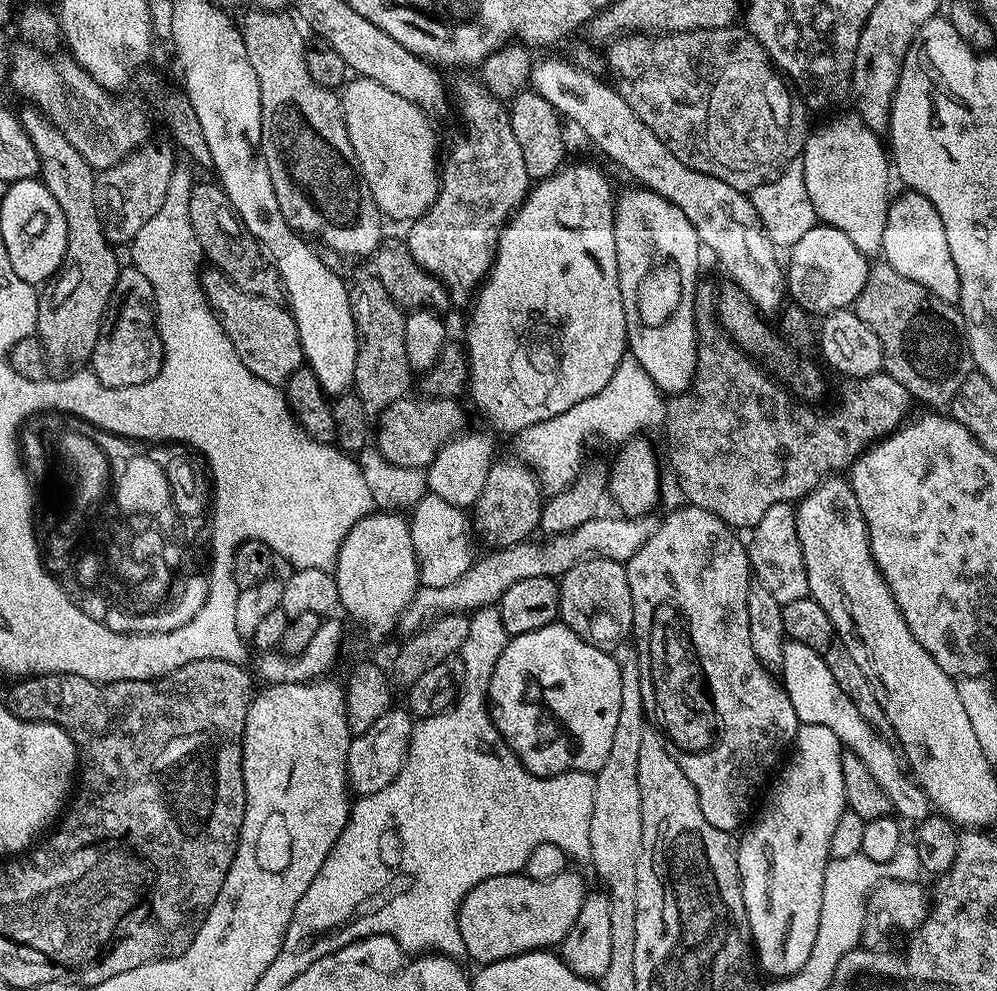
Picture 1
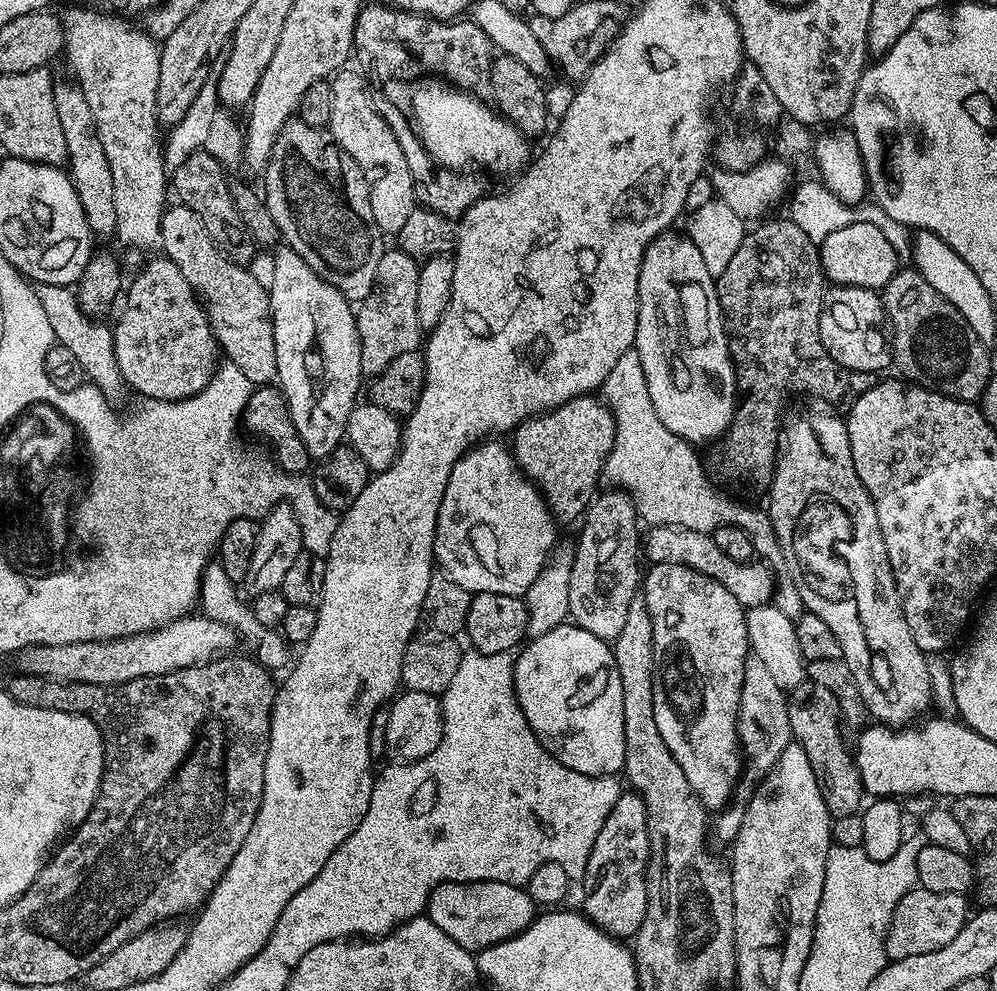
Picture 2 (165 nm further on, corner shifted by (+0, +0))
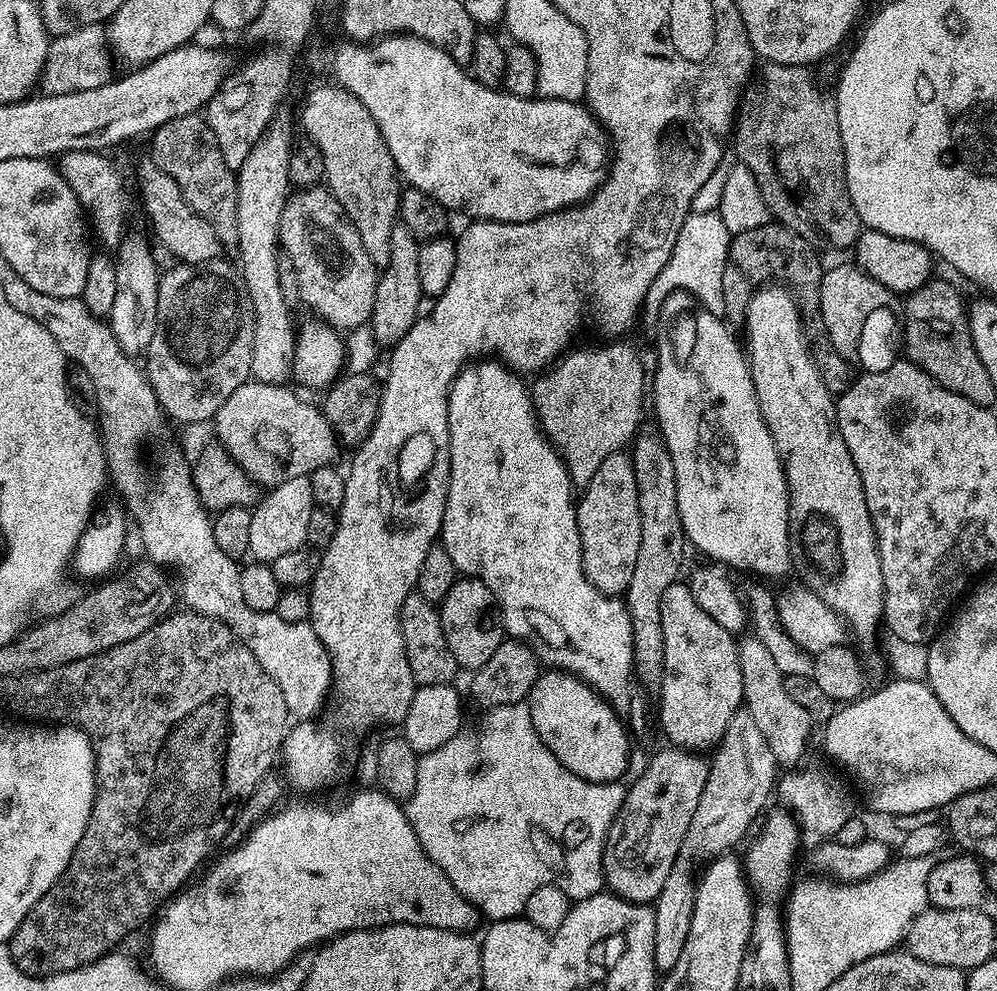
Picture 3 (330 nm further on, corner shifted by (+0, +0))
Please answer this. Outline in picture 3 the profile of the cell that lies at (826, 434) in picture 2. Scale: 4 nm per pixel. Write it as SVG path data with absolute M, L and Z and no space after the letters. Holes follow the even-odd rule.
M765 286L756 291L752 296L752 301L748 303L748 311L744 313L742 328L748 331L748 344L746 340L746 355L748 357L748 366L752 370L752 381L754 382L754 390L758 398L758 406L762 418L766 422L766 426L770 430L770 434L774 438L774 446L778 450L780 459L784 461L784 477L788 483L788 525L792 537L797 537L804 532L804 539L798 542L801 553L805 560L808 561L812 572L810 578L816 586L816 593L823 600L839 600L843 609L849 615L849 623L860 634L860 644L864 648L868 648L872 644L872 638L876 634L876 624L881 623L884 614L884 587L882 586L882 562L878 554L878 546L876 545L876 535L874 534L874 526L870 518L870 510L866 506L866 498L862 490L862 478L858 478L858 470L854 466L854 458L850 458L850 450L846 450L846 442L842 438L842 434L836 428L836 400L834 394L826 386L826 382L820 376L820 370L816 360L814 359L811 349L808 350L809 341L806 337L806 329L803 319L800 314L800 306L796 303L795 295L787 287L784 286Z

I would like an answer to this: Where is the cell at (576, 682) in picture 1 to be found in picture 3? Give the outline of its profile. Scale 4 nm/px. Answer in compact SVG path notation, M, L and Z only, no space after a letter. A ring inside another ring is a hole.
M541 671L526 697L526 703L534 730L538 730L538 738L546 742L550 754L554 754L566 770L578 774L578 778L599 784L614 784L625 779L629 729L608 701L585 680L571 672Z

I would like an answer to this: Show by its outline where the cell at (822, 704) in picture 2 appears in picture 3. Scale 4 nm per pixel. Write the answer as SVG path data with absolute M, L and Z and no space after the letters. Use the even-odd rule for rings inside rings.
M755 634L745 635L743 639L738 644L738 662L742 666L744 691L743 707L754 718L758 730L766 734L766 742L770 742L770 750L777 765L799 765L804 760L802 758L808 748L808 739L812 736L814 721L802 706L798 706L798 702L794 702L794 698L790 698L790 694L786 694L785 675L778 670L778 665L775 664L774 657L766 651L766 646L762 646Z

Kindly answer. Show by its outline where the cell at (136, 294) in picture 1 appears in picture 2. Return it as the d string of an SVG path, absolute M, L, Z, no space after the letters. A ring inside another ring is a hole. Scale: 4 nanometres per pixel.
M160 254L157 260L152 260L136 277L132 280L132 285L127 285L126 295L123 297L124 309L120 312L116 324L112 328L112 337L114 338L114 356L118 362L118 368L122 374L125 385L129 389L132 388L136 392L141 392L141 397L150 400L185 400L191 396L196 396L204 387L212 381L212 375L218 367L218 345L216 335L212 332L212 327L208 321L208 315L204 313L204 305L196 298L196 292L190 286L190 282L186 282L186 278L182 278L182 270L178 270L178 266L174 266L174 262L170 262L168 257Z

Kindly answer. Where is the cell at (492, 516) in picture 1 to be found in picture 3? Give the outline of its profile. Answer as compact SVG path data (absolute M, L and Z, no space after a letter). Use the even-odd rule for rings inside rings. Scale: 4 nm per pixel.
M616 338L597 348L573 347L565 351L551 367L541 371L535 377L536 385L533 383L530 388L540 428L567 466L573 485L580 490L588 485L590 478L594 478L594 473L605 458L610 458L610 454L615 452L623 452L631 445L642 424L640 415L644 412L644 404L646 408L644 364L639 354L624 342Z

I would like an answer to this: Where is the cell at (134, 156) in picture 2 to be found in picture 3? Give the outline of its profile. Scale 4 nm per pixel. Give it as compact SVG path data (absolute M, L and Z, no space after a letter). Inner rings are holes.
M125 235L118 245L120 256L115 257L118 274L118 294L114 297L114 310L106 318L106 323L122 346L127 356L133 358L147 353L156 336L158 314L158 290L161 273L156 272L156 260L148 249L148 244L140 236Z

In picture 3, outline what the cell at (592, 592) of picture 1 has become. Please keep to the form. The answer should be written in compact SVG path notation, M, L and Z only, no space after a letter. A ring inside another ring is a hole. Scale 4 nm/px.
M627 451L610 454L602 461L602 466L582 489L576 504L578 534L582 542L582 566L586 578L602 594L620 596L630 586L634 565L638 559L638 545L642 543L642 514L638 510L638 482L634 482L634 466Z

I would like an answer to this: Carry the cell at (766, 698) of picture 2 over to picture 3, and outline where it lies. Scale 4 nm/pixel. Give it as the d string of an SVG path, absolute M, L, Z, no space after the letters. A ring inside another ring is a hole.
M748 711L736 712L726 726L724 737L711 753L706 786L702 789L698 810L694 810L694 818L690 818L690 830L686 830L674 870L670 870L670 878L666 878L666 886L662 886L662 894L658 894L654 901L654 962L659 973L667 974L674 968L686 946L686 937L690 934L690 918L696 897L692 867L696 860L708 862L731 853L735 849L732 847L748 831L753 831L754 825L769 807L768 799L771 796L773 798L777 781L778 765L770 750L770 742L766 742L766 734L758 730L757 723Z

